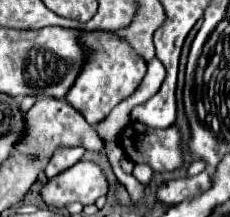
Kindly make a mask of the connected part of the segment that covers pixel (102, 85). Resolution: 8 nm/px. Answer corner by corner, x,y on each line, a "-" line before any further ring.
87,34
83,36
83,42
89,48
89,60
85,64
83,74
77,78
65,100
73,102
73,106
85,116
85,120
95,126
109,114
113,106
117,106
123,98
135,92
135,88
141,84
147,72
147,64
141,58
137,58
133,50
129,50
127,42
121,42
111,34

